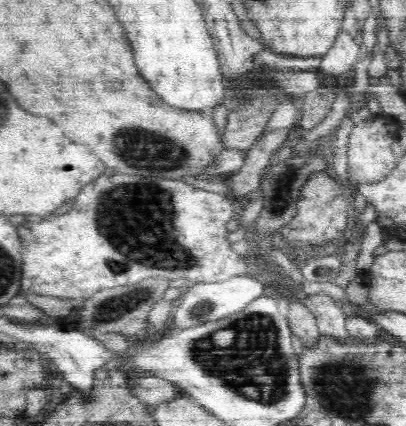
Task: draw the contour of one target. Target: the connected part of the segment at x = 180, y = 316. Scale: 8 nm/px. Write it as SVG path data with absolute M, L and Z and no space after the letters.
M242 272L214 282L195 283L190 290L180 298L174 308L174 321L177 328L198 326L198 324L228 317L240 310L246 309L254 300L268 296L268 283L254 273Z

